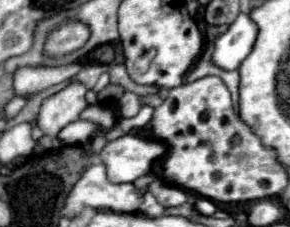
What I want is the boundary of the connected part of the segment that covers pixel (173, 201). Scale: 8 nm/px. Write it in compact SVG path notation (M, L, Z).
M155 179L153 183L149 183L147 189L155 195L155 199L163 207L179 207L179 205L183 205L183 203L189 201L189 195L183 189L173 187L173 185L167 185L161 179Z

